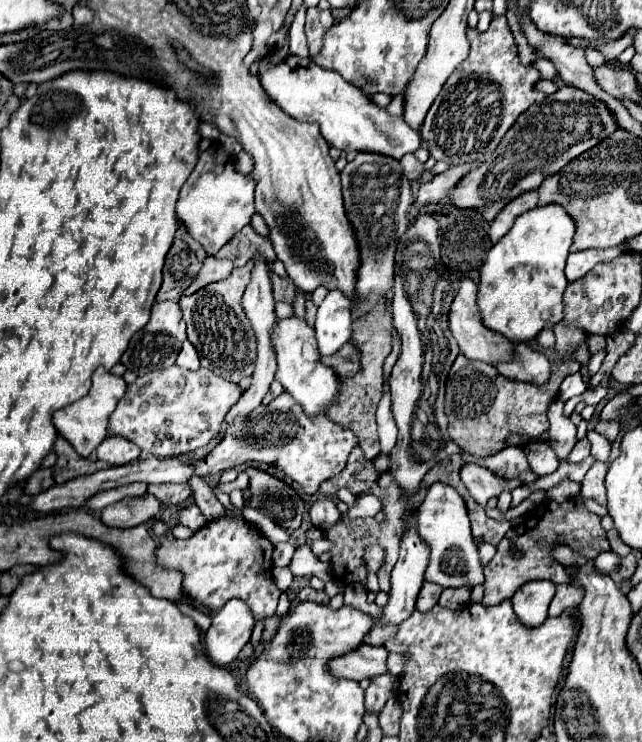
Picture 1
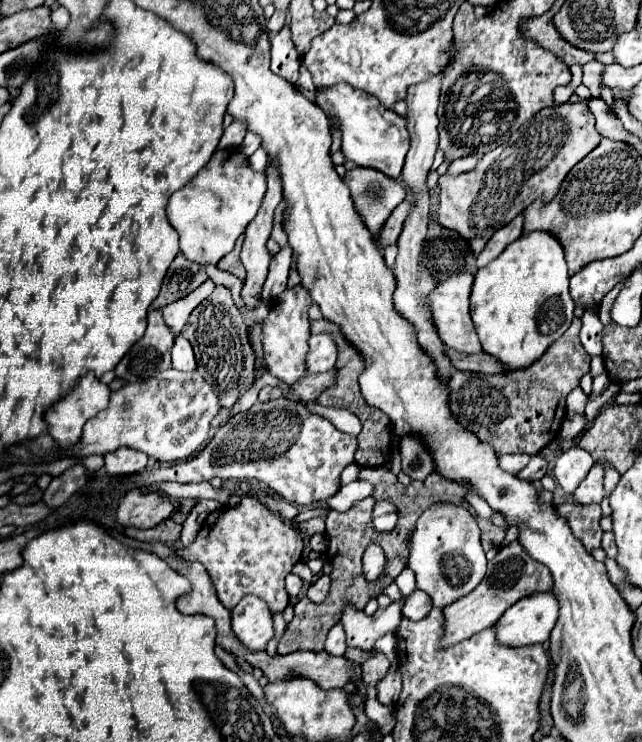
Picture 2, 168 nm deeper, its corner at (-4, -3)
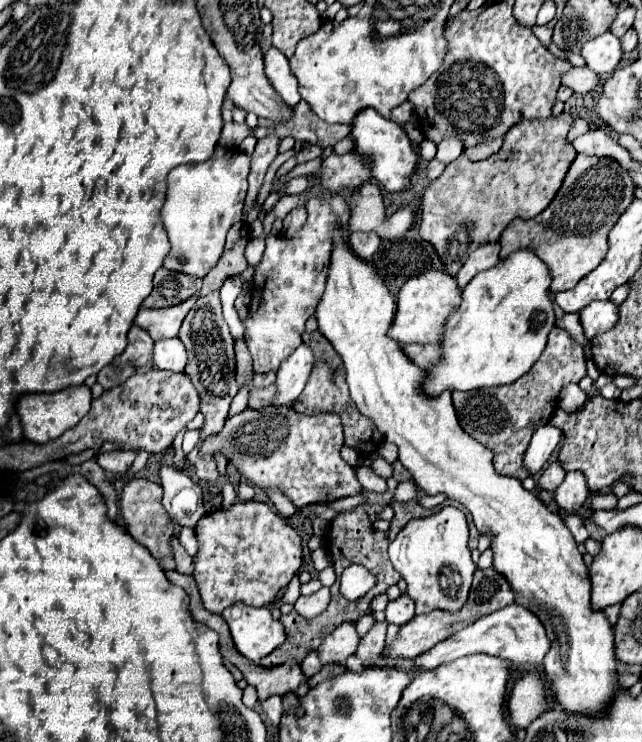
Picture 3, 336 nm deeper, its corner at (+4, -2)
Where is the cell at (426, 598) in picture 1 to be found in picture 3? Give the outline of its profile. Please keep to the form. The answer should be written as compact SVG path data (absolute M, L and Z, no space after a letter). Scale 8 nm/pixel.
M402 594L396 600L390 600L386 606L388 624L406 624L414 618L414 600L408 594Z

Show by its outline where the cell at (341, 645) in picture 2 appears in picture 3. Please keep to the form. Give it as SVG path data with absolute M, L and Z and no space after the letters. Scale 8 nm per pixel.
M312 650L312 654L308 654L304 660L302 660L302 672L306 676L314 676L318 670L322 668L322 662L318 658L318 650Z

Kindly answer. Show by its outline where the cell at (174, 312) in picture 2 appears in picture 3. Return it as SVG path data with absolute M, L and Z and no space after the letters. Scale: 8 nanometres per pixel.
M190 296L188 300L176 304L176 306L166 306L166 308L156 308L156 310L140 310L134 324L144 328L154 340L162 338L176 338L180 324L188 310L194 306L198 296Z

